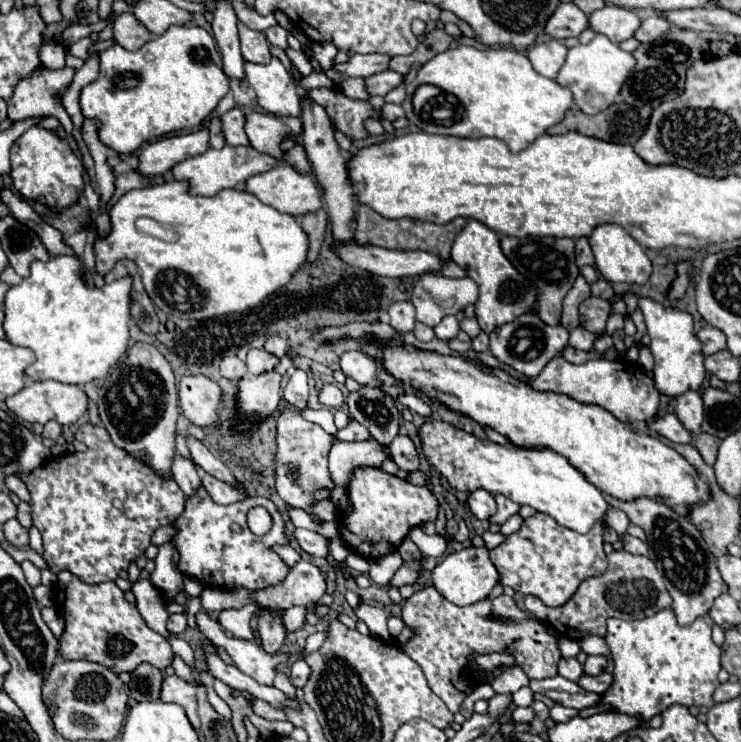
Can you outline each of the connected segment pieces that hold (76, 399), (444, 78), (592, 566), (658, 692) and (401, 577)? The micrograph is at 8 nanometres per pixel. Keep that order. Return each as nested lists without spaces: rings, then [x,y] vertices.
[[[43,380],[43,382],[27,384],[15,396],[5,398],[5,404],[13,414],[17,414],[25,422],[47,424],[49,420],[55,420],[61,426],[69,426],[69,424],[77,422],[77,418],[87,412],[87,394],[79,386],[61,384],[61,382],[55,382],[55,380]]]
[[[461,44],[423,64],[417,78],[405,88],[407,98],[403,102],[403,110],[411,120],[415,120],[415,112],[411,112],[411,98],[423,84],[433,84],[443,92],[455,94],[463,108],[467,108],[467,116],[463,116],[459,124],[453,124],[451,128],[435,128],[435,134],[457,138],[499,138],[511,152],[525,150],[543,136],[547,128],[559,124],[573,104],[569,88],[535,72],[527,54],[511,48],[475,48]]]
[[[535,514],[523,522],[519,532],[509,534],[503,544],[493,548],[489,552],[489,558],[499,572],[503,586],[511,586],[515,592],[521,592],[525,596],[537,596],[545,606],[563,606],[577,592],[583,580],[591,576],[601,576],[607,570],[607,556],[603,552],[603,524],[595,524],[589,534],[577,534],[569,528],[559,526],[547,514]]]
[[[663,608],[661,612],[641,620],[607,620],[605,640],[615,662],[615,684],[603,694],[603,704],[615,706],[619,712],[651,720],[671,704],[707,706],[711,708],[713,692],[719,686],[717,674],[721,670],[721,648],[711,638],[711,624],[699,616],[689,626],[679,626],[675,612]]]
[[[421,560],[403,562],[403,566],[395,572],[395,576],[391,580],[391,586],[401,588],[401,586],[407,586],[407,584],[415,584],[419,580],[419,576],[421,576],[421,570],[423,570]]]

